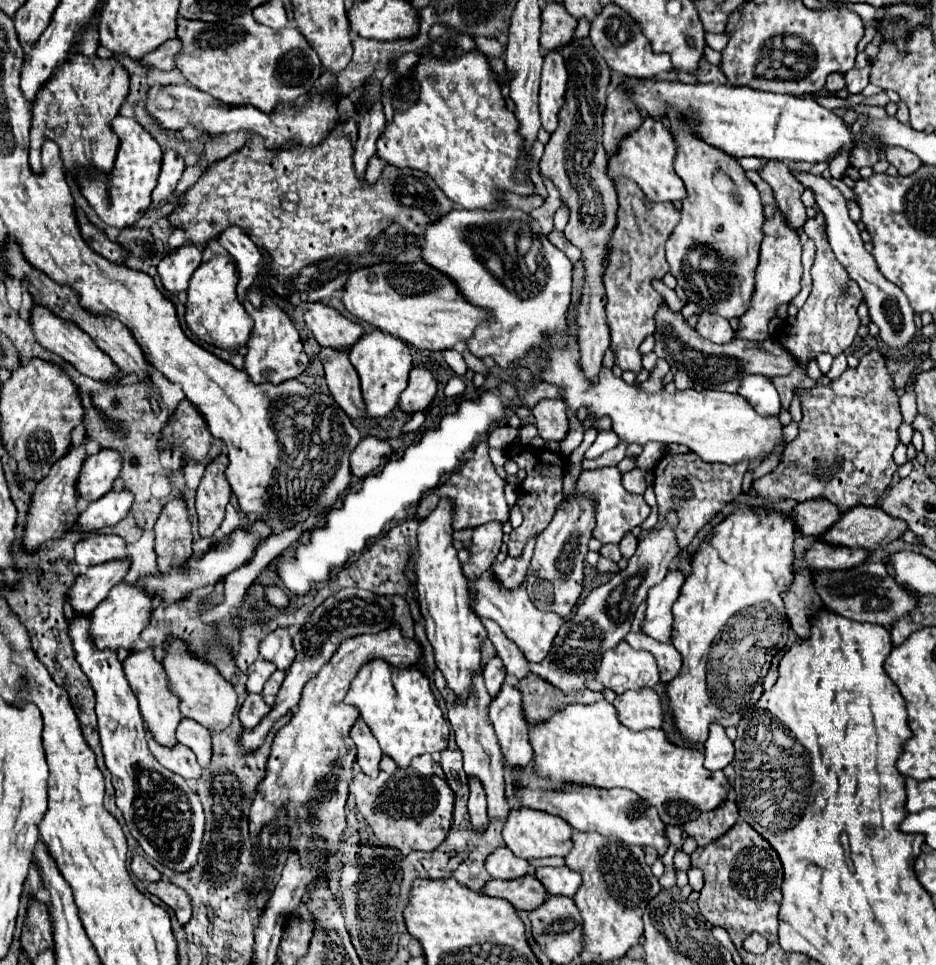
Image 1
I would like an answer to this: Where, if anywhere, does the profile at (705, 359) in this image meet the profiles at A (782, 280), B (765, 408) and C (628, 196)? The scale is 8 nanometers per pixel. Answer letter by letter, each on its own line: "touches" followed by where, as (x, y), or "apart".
A: touches (751, 340)
B: touches (748, 375)
C: touches (654, 318)

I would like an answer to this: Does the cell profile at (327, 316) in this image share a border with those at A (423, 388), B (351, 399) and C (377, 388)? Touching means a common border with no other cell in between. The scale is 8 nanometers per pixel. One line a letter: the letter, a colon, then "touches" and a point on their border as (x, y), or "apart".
A: apart
B: touches (334, 349)
C: touches (356, 341)

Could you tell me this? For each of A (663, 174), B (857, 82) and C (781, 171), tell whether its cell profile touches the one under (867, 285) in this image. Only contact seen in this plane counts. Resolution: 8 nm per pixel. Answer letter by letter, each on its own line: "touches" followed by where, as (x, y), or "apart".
A: apart
B: apart
C: touches (799, 181)

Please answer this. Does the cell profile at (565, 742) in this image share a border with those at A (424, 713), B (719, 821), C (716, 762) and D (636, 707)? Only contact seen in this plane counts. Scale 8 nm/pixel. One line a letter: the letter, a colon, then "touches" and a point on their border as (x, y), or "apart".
A: apart
B: touches (706, 811)
C: touches (706, 767)
D: touches (629, 727)

